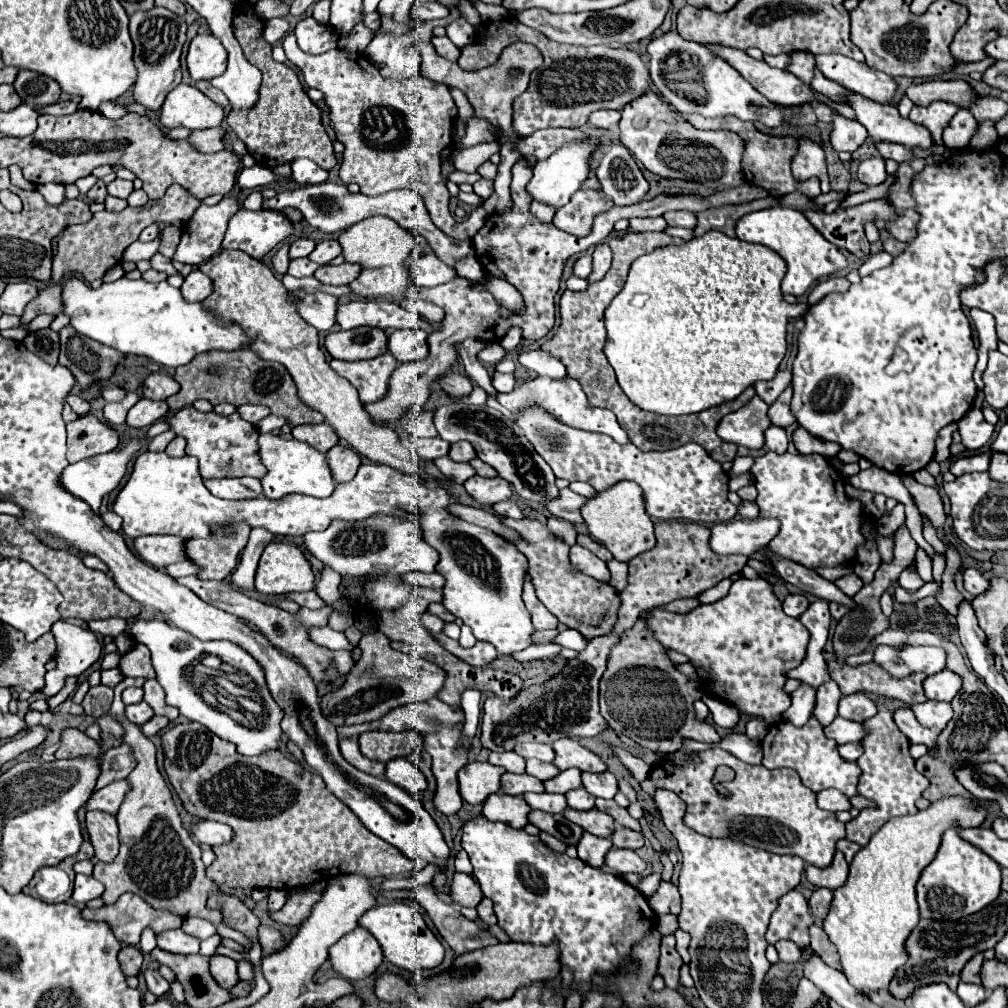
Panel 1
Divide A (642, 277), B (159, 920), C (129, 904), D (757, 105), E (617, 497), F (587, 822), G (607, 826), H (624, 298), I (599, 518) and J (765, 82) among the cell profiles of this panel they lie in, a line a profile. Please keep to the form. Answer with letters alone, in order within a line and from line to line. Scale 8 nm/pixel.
A H
B C
D
E I
F G
J

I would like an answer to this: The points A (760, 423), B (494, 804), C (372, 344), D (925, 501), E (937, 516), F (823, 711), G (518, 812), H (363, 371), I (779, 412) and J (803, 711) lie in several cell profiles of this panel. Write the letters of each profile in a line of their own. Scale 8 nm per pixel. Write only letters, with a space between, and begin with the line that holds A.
A
B G
C
D E
F
H
I
J

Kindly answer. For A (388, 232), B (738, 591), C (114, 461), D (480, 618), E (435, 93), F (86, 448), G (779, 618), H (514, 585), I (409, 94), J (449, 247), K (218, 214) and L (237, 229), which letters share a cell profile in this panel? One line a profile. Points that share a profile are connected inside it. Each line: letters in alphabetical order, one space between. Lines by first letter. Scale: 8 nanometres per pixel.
A
B G
C
D H
E I
F
J
K
L

